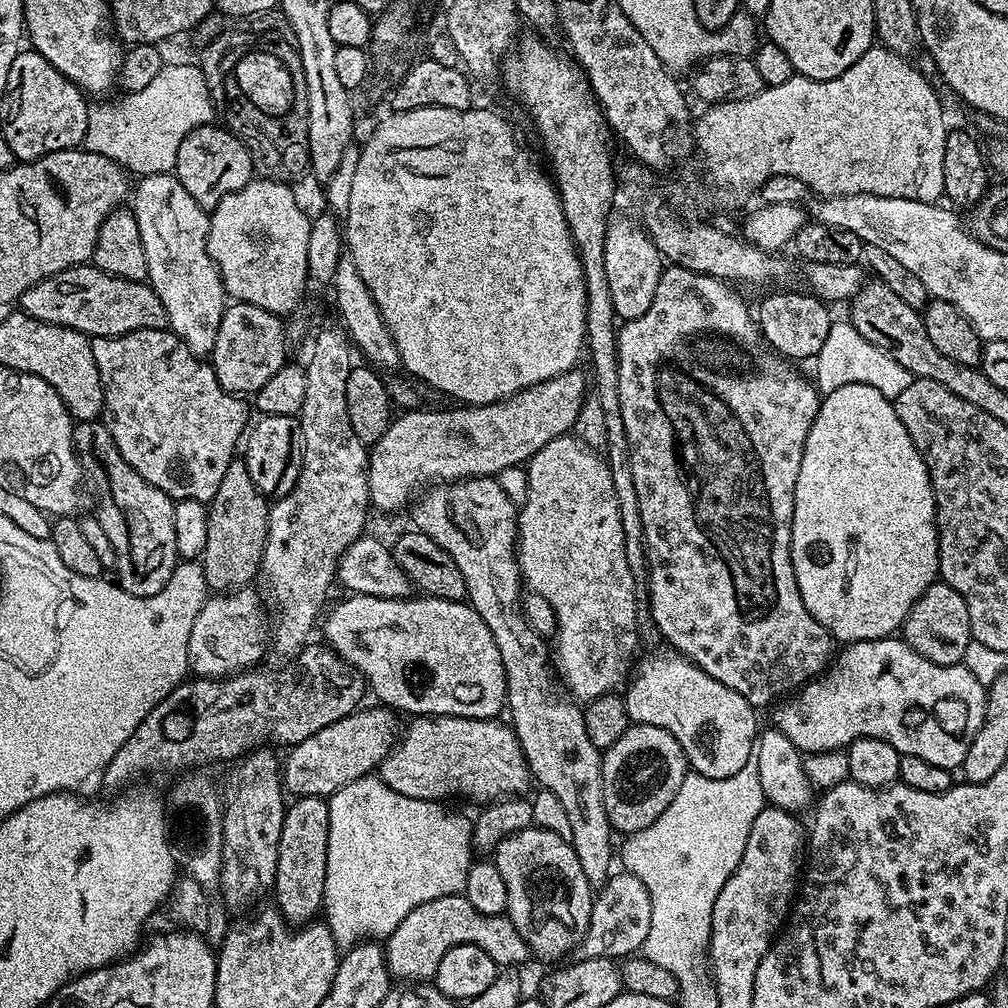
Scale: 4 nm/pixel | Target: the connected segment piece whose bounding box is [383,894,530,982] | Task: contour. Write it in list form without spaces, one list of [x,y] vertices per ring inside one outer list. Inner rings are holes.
[[[459,894],[422,902],[398,923],[397,929],[388,935],[383,945],[388,975],[395,979],[397,976],[400,982],[431,981],[440,971],[442,958],[459,944],[476,944],[478,950],[490,954],[498,966],[520,966],[516,964],[530,960],[522,934],[514,930],[514,922],[510,922],[507,915],[478,914],[468,899]]]

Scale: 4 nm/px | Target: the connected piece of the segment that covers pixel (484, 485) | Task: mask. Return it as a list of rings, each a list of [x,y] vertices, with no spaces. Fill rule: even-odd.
[[[474,476],[470,480],[462,480],[459,482],[449,483],[447,486],[432,486],[427,490],[419,493],[418,499],[411,505],[412,520],[415,531],[426,534],[426,538],[430,538],[434,542],[438,542],[438,546],[442,546],[442,550],[446,550],[446,554],[450,554],[450,558],[454,558],[454,566],[458,566],[458,571],[462,574],[462,582],[466,582],[466,590],[468,591],[466,600],[471,604],[472,608],[478,614],[478,618],[482,618],[482,622],[486,622],[486,626],[490,626],[490,634],[494,638],[494,646],[498,646],[498,654],[502,654],[502,666],[506,674],[506,682],[508,683],[508,698],[506,701],[507,711],[512,711],[512,720],[510,719],[510,727],[515,732],[518,742],[524,751],[524,757],[528,763],[528,771],[531,779],[540,783],[541,789],[550,791],[554,794],[554,798],[558,798],[558,802],[562,802],[562,807],[566,809],[566,815],[570,822],[570,841],[572,849],[578,854],[578,862],[582,862],[582,874],[586,874],[586,878],[594,886],[602,886],[607,882],[609,876],[613,875],[612,860],[614,864],[614,844],[612,848],[612,836],[614,837],[614,829],[612,823],[608,821],[606,814],[606,806],[602,798],[602,752],[590,742],[590,736],[586,732],[586,722],[584,721],[584,713],[581,705],[575,699],[569,698],[562,691],[561,685],[558,683],[557,677],[554,675],[553,665],[550,663],[550,648],[544,645],[544,640],[538,633],[532,629],[532,624],[526,617],[520,613],[520,588],[522,589],[522,577],[520,574],[520,563],[516,560],[516,522],[518,519],[517,505],[510,502],[510,498],[506,498],[506,492],[502,490],[499,479],[491,476]]]

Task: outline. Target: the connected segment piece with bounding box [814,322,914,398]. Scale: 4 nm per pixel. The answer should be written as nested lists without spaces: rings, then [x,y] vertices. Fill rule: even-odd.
[[[834,322],[830,326],[830,334],[826,334],[826,342],[822,342],[822,350],[814,358],[816,364],[816,376],[814,383],[821,393],[827,394],[838,390],[844,384],[865,384],[874,386],[878,394],[894,398],[910,386],[914,379],[910,370],[898,362],[888,352],[883,352],[874,342],[866,342],[858,330],[850,322]]]

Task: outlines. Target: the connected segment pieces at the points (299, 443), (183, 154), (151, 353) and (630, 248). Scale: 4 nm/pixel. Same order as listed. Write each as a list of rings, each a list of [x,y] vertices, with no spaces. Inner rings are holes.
[[[261,415],[258,420],[257,424],[255,421],[247,429],[242,444],[242,459],[246,470],[250,470],[250,478],[257,490],[266,498],[277,501],[294,490],[295,483],[298,482],[303,468],[303,430],[299,419],[294,416]]]
[[[215,123],[203,124],[202,127],[186,134],[182,138],[182,146],[178,146],[178,158],[174,169],[174,175],[182,182],[182,186],[186,186],[186,194],[190,194],[190,198],[194,198],[194,202],[198,202],[198,206],[202,206],[205,210],[216,208],[218,202],[226,198],[226,194],[242,190],[242,186],[246,186],[254,179],[252,156],[246,150],[246,146],[236,135],[228,131],[227,127],[216,127]]]
[[[143,328],[142,330],[127,332],[121,336],[93,336],[91,341],[94,350],[94,362],[98,366],[98,374],[104,387],[102,423],[110,430],[110,438],[114,438],[114,446],[118,446],[118,454],[122,454],[122,458],[126,458],[126,462],[131,468],[138,470],[140,477],[146,482],[150,482],[150,486],[158,486],[158,490],[162,490],[174,502],[178,500],[197,500],[203,504],[208,504],[214,498],[214,494],[218,494],[218,485],[222,482],[222,474],[226,474],[226,466],[230,466],[230,462],[234,458],[235,452],[232,451],[235,448],[237,451],[238,445],[249,427],[248,408],[240,401],[243,399],[239,395],[222,390],[211,363],[195,356],[186,346],[186,342],[179,340],[170,330]],[[175,464],[181,464],[184,470],[180,473],[178,469],[172,468]]]
[[[613,219],[604,238],[606,282],[610,286],[612,305],[621,321],[637,320],[646,314],[646,310],[650,310],[650,302],[654,302],[654,290],[658,290],[660,276],[666,267],[647,231],[633,220]]]

